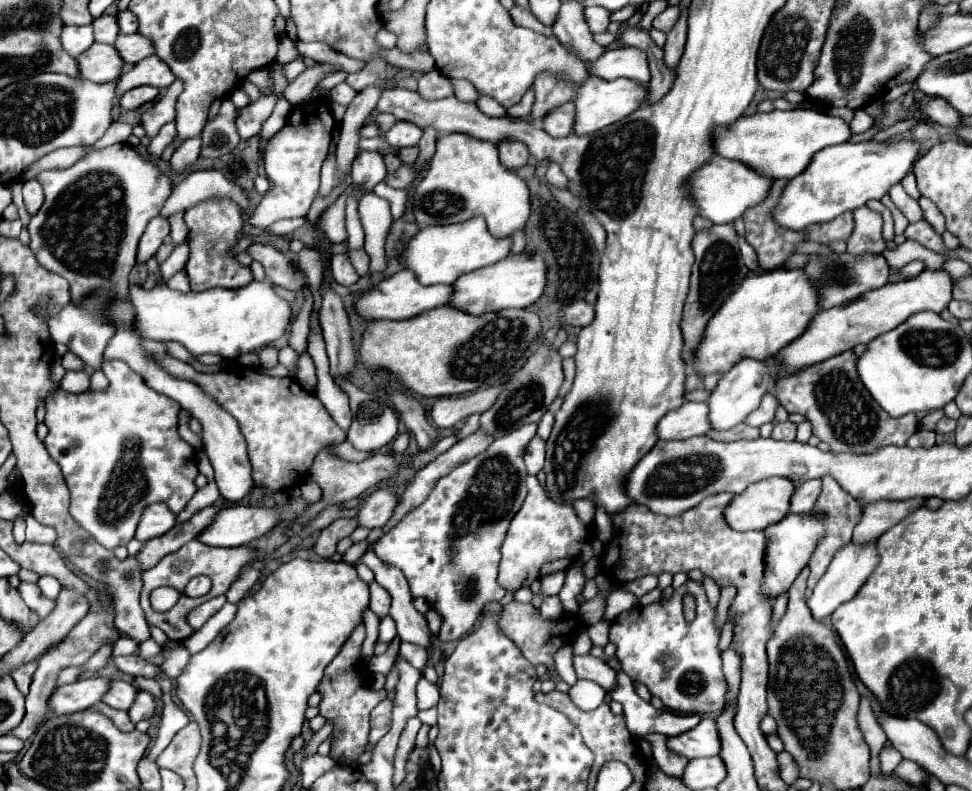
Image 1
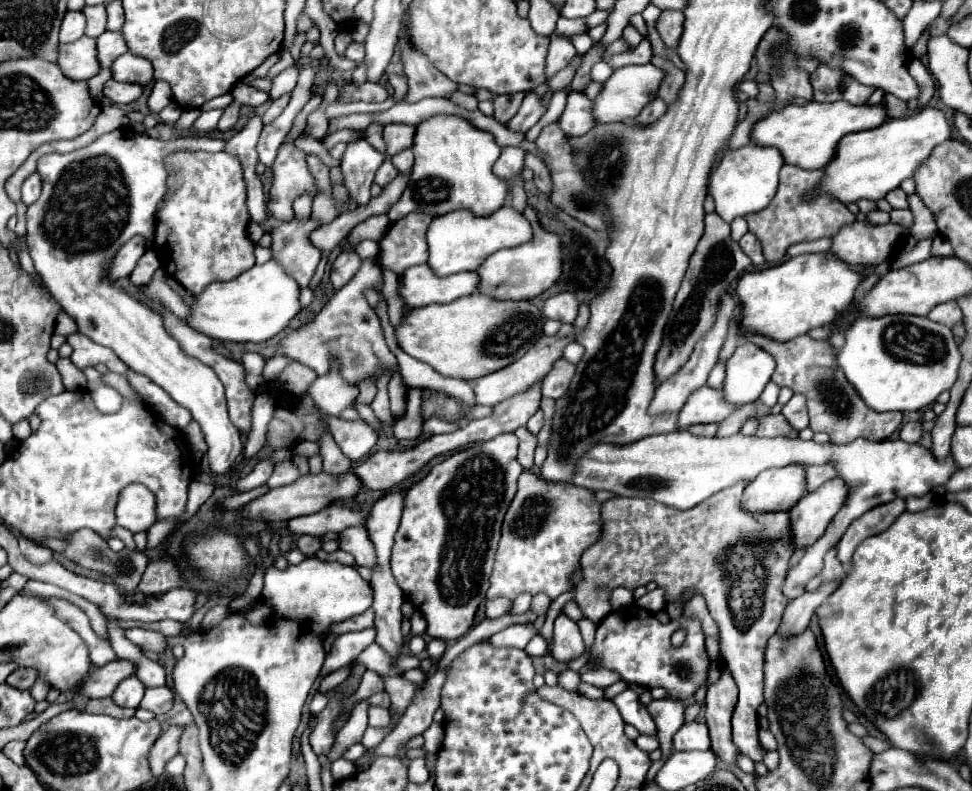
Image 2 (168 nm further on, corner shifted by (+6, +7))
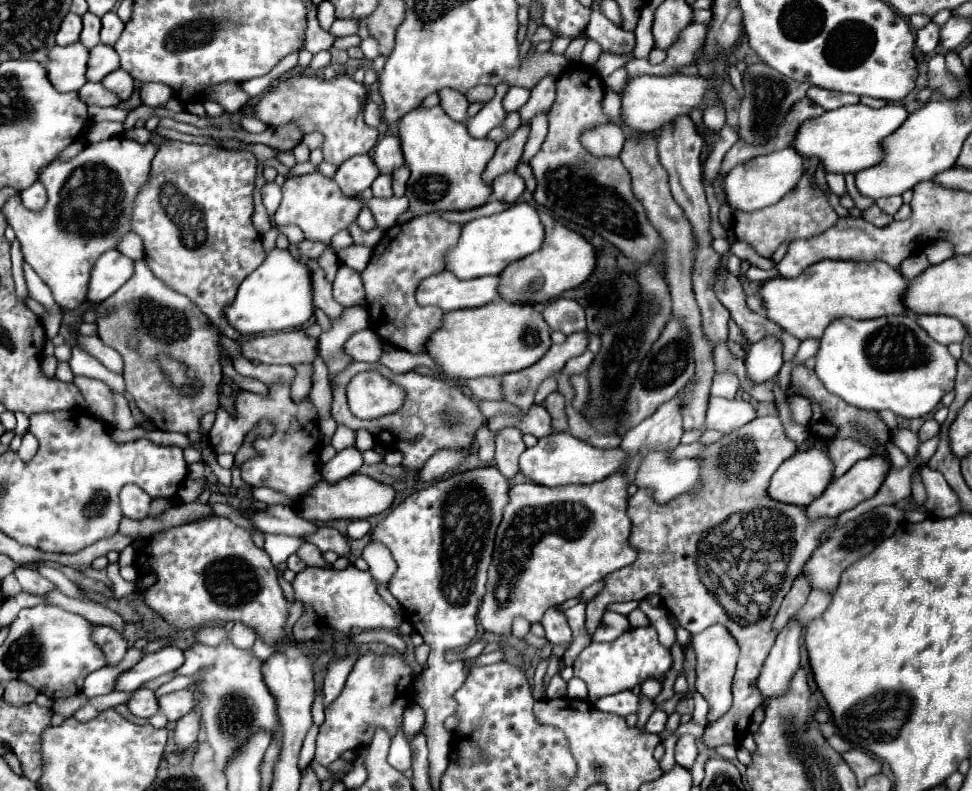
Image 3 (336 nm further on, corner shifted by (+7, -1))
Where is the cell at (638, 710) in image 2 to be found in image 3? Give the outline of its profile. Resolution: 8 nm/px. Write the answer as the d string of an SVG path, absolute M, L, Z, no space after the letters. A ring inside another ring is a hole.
M624 690L624 692L612 694L612 696L598 698L596 702L592 702L592 706L598 708L600 712L610 712L610 714L618 714L618 716L626 718L628 714L638 714L640 698L632 690Z

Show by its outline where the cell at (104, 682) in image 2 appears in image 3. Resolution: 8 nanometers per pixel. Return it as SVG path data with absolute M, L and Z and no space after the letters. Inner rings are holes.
M166 646L154 654L146 654L136 666L132 666L130 670L126 670L118 676L114 690L116 692L134 692L142 684L146 684L166 672L178 670L182 666L182 662L184 662L184 654L176 646Z

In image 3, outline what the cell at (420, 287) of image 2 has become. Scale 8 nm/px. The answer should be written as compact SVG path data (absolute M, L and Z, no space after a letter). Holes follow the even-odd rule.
M450 272L424 278L416 290L420 306L438 305L444 312L478 308L498 298L498 276L482 276L474 280L458 280Z

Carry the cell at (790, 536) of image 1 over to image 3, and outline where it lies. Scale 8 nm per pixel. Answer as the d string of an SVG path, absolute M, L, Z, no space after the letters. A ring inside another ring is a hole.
M870 456L856 462L848 474L830 482L820 498L808 506L808 518L836 518L856 504L872 498L882 486L888 472L888 464L880 456Z

